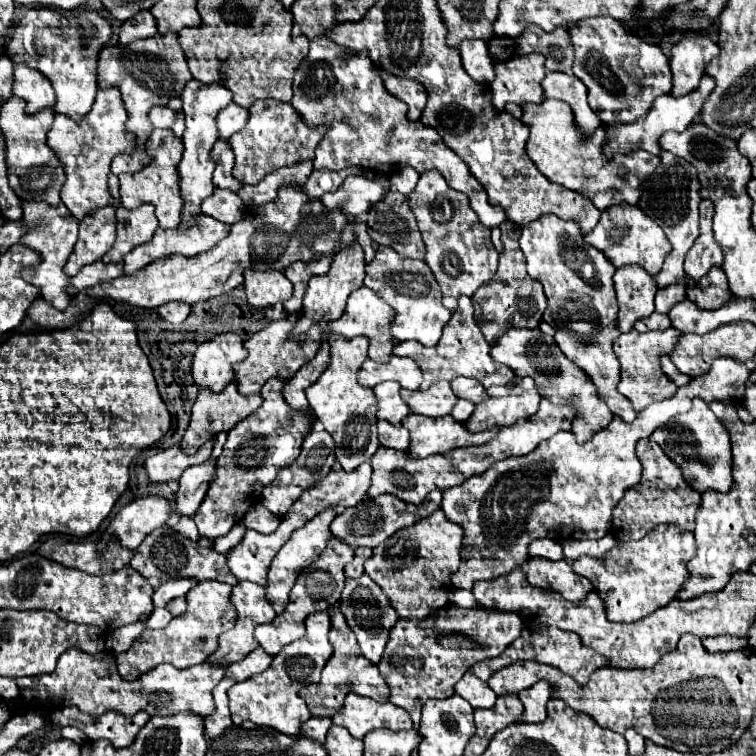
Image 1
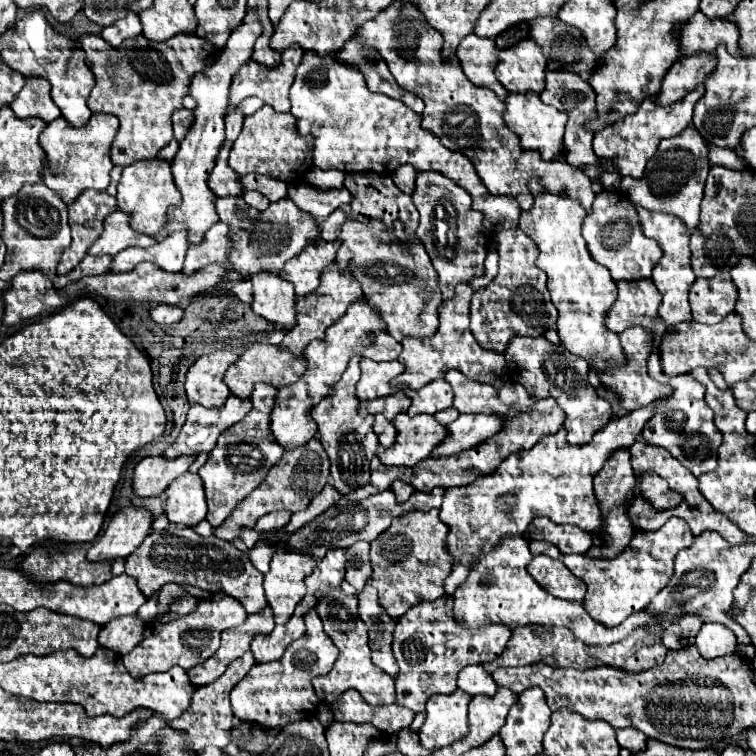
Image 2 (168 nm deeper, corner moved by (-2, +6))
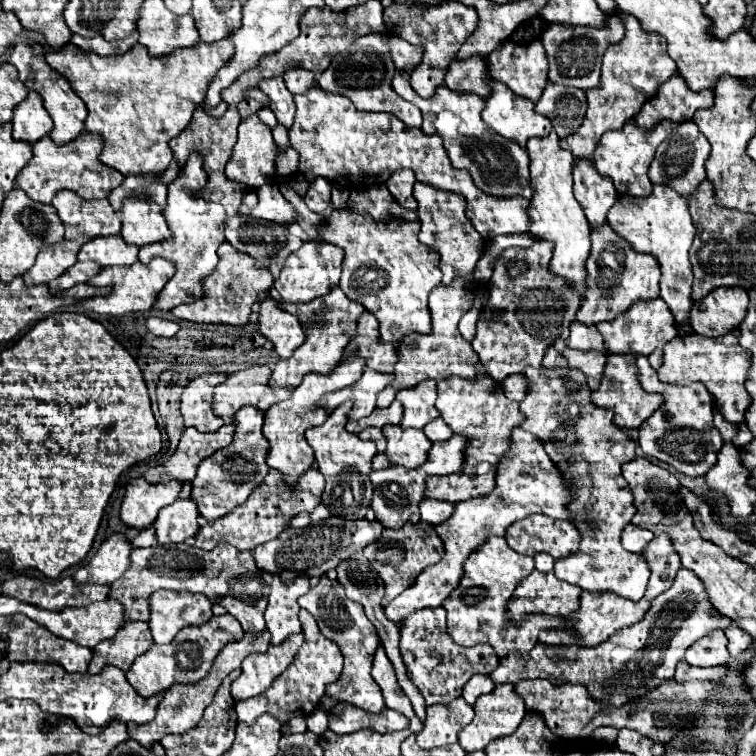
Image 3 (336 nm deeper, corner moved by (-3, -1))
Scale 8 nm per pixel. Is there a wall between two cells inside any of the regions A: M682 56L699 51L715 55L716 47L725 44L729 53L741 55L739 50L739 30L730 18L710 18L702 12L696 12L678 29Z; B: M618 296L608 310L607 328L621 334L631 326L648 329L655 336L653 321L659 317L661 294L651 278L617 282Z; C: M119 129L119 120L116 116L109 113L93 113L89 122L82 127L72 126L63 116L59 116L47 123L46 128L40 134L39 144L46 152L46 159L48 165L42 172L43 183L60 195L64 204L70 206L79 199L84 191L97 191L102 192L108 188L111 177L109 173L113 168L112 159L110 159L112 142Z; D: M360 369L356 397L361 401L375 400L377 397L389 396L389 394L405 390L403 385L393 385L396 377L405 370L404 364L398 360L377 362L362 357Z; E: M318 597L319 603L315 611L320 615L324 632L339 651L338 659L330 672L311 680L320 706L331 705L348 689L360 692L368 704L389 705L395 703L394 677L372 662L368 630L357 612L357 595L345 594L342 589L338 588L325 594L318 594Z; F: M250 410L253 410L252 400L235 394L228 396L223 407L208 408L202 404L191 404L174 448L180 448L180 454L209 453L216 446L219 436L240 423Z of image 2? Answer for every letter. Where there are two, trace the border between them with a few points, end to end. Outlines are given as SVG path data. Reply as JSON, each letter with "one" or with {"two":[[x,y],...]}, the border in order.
{"A":"one","B":"one","C":"one","D":"one","E":"one","F":"one"}

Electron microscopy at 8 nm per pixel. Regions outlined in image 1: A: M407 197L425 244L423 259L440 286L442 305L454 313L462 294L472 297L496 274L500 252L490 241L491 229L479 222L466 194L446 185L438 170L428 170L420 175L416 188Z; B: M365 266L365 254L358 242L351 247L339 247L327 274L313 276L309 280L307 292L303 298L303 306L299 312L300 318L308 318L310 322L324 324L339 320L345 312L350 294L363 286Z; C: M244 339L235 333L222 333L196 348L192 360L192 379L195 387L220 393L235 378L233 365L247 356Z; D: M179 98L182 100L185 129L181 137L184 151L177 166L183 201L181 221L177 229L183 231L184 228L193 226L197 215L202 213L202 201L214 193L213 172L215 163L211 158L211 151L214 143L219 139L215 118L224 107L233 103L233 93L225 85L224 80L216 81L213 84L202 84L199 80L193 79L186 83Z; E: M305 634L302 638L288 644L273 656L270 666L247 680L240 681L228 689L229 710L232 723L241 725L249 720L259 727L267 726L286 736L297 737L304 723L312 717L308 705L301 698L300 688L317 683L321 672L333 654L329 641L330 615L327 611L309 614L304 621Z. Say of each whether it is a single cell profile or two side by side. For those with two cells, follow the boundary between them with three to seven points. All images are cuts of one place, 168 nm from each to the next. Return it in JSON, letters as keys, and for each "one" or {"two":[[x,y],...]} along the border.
{"A":"one","B":"one","C":"one","D":"one","E":"one"}

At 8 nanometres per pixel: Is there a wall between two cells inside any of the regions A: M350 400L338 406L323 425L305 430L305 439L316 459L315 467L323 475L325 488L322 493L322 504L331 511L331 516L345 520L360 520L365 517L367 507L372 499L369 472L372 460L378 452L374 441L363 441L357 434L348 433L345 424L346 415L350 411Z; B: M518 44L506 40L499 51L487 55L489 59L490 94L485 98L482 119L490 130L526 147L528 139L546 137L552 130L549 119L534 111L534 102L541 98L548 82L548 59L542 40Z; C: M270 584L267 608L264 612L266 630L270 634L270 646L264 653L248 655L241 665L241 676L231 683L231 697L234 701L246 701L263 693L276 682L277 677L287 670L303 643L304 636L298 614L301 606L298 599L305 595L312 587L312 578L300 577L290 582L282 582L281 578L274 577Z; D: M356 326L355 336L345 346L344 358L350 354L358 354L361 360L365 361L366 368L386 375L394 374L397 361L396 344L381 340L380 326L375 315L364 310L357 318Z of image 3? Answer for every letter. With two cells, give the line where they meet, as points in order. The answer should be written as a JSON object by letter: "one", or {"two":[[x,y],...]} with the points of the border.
{"A":"one","B":{"two":[[491,79],[500,80],[514,94],[534,101]]},"C":{"two":[[301,632],[292,634],[278,645],[270,645]]},"D":"one"}

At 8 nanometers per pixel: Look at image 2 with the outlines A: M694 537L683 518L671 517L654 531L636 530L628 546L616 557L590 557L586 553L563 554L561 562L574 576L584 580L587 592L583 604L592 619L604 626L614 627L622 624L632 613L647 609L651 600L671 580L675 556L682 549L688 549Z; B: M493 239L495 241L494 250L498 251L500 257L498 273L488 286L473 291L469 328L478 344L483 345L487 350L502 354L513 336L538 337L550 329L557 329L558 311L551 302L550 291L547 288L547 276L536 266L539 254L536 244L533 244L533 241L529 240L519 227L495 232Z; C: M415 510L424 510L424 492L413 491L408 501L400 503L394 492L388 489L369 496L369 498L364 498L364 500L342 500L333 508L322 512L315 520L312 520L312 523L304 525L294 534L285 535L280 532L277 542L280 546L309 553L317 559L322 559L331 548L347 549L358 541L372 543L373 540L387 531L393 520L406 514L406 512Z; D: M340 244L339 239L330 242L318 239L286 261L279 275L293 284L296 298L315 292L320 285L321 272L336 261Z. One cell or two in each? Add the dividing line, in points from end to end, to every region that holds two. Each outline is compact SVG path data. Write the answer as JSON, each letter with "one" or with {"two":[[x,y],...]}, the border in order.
{"A":"one","B":"one","C":"one","D":"one"}

